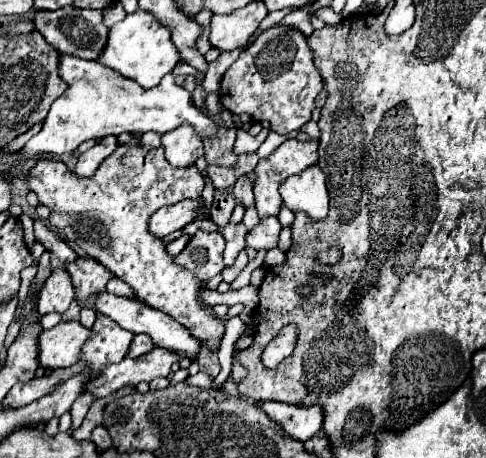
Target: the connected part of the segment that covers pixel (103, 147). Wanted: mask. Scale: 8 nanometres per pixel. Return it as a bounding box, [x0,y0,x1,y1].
[74,136,118,178]

